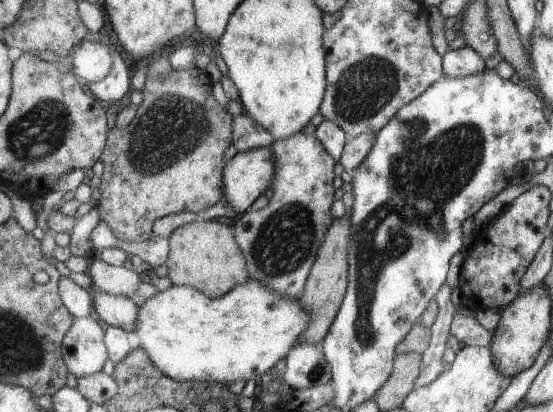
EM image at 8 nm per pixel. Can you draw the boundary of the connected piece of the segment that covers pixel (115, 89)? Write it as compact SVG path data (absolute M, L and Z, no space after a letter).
M98 32L90 33L89 39L86 41L99 41L107 45L111 53L112 65L101 80L86 82L85 86L88 86L92 94L96 96L95 98L99 98L99 100L115 103L115 100L123 99L123 96L126 96L125 92L129 90L129 72L127 72L125 62L121 60L121 55L115 52L113 46L109 45L107 35L101 35Z

